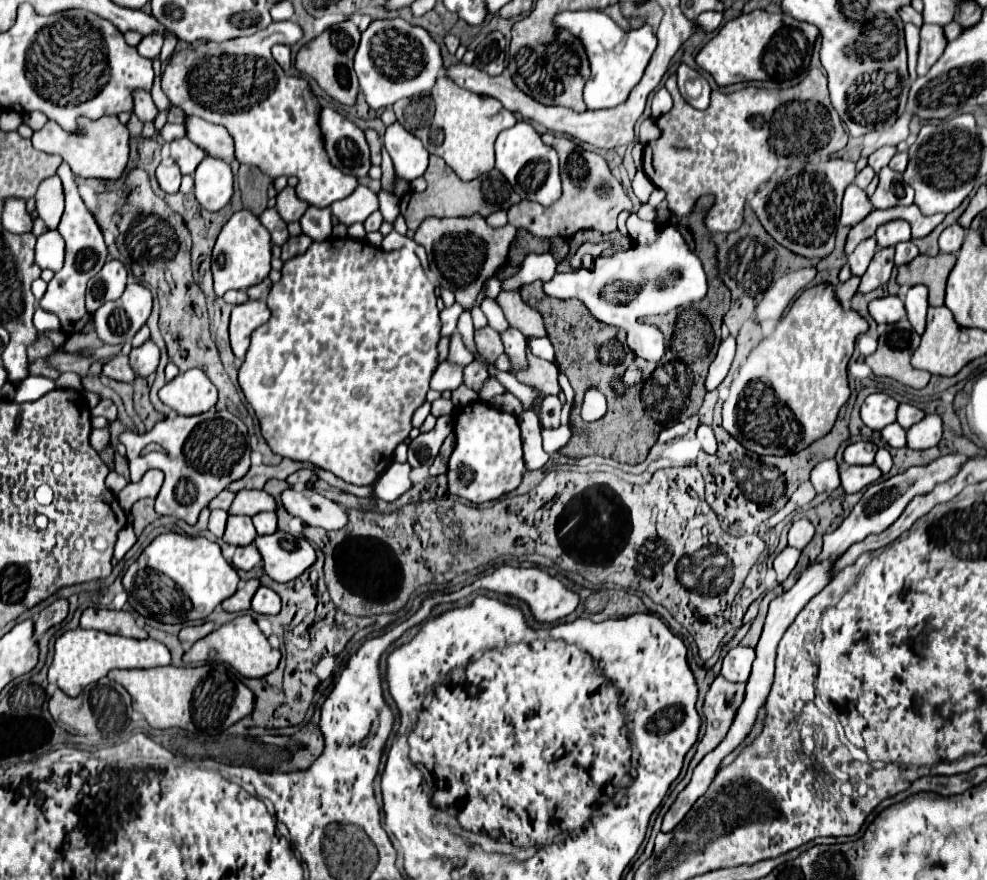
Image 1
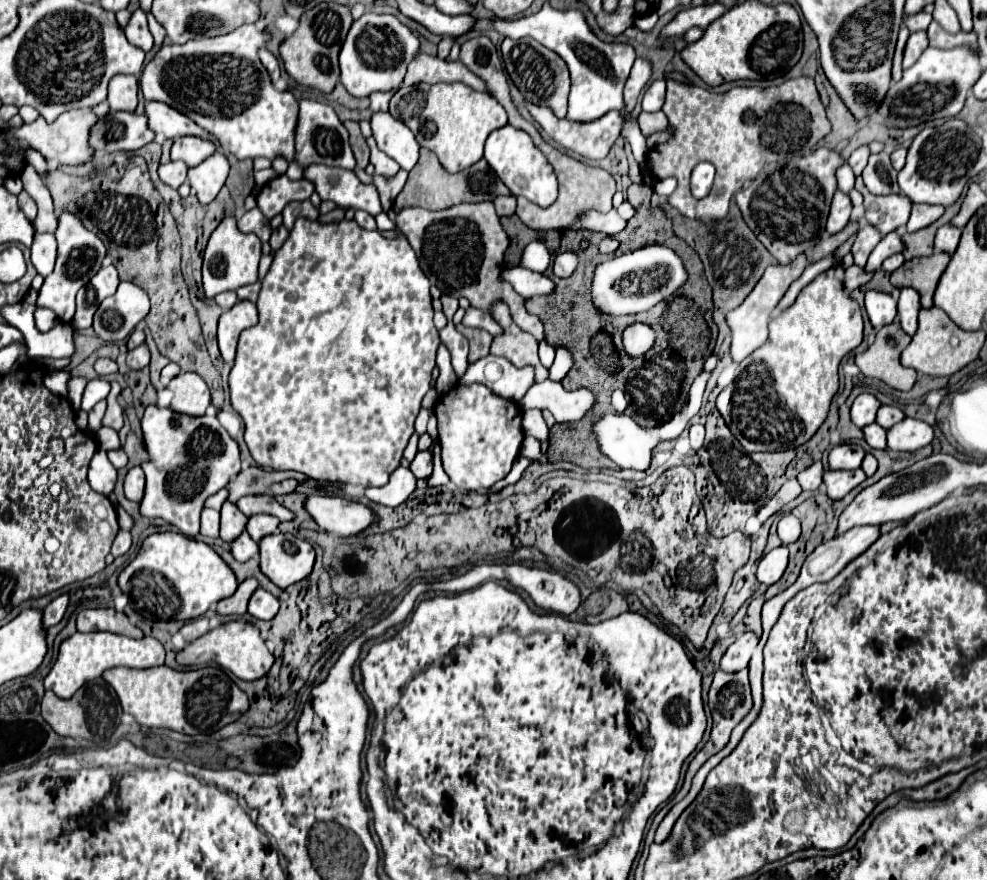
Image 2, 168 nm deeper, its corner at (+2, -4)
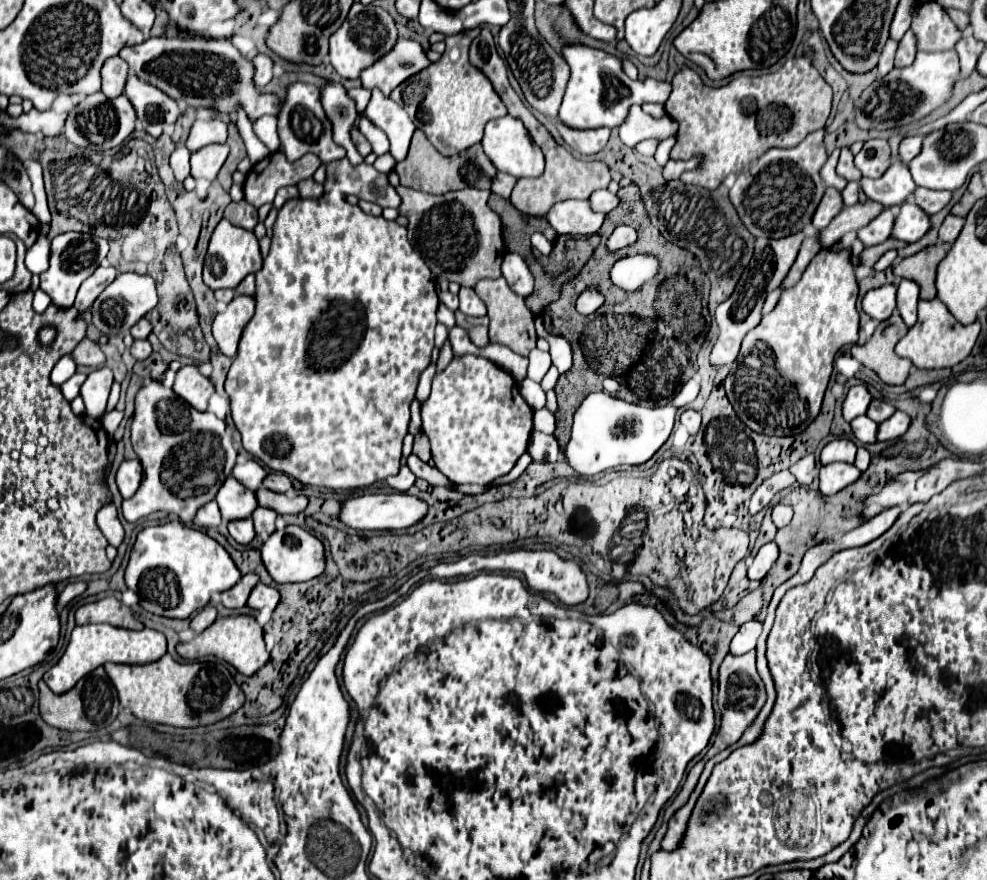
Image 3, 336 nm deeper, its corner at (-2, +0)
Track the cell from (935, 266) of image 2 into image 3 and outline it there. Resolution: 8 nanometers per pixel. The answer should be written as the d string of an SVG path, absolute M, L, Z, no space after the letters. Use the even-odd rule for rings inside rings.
M934 244L918 254L904 258L900 264L894 266L894 276L914 280L920 286L920 298L922 300L932 300L936 298L936 268L944 260L944 256L950 252L950 244Z

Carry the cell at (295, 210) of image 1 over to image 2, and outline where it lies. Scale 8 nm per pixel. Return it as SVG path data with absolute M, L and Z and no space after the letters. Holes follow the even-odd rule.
M280 174L260 190L260 194L256 196L256 204L266 218L272 218L274 214L280 214L280 210L288 202L308 200L312 192L314 192L314 184L310 180L306 178L290 180L286 174Z

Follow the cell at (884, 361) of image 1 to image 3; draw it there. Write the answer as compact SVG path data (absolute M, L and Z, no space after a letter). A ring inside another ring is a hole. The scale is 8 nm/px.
M894 312L876 328L874 336L864 346L852 346L852 356L866 368L874 370L886 384L904 384L912 362L896 356L894 346L906 332L908 326L900 318L900 312Z

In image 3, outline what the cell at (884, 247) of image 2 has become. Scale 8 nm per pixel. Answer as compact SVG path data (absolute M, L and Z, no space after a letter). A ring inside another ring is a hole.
M906 202L900 208L900 214L896 216L890 236L896 240L902 240L906 244L914 244L926 234L928 228L930 228L928 216L914 202Z

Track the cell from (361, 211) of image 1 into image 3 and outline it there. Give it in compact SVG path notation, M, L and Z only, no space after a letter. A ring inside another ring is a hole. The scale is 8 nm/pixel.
M312 178L306 180L306 182L300 182L298 190L300 190L302 198L320 198L320 194L324 194L324 186L314 182Z

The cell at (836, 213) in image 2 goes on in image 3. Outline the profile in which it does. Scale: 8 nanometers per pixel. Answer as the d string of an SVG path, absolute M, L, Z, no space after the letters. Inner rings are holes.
M828 188L814 218L812 218L812 224L816 230L824 230L832 218L836 218L836 214L840 214L840 208L844 208L844 202L842 202L842 194L840 190L836 188Z

